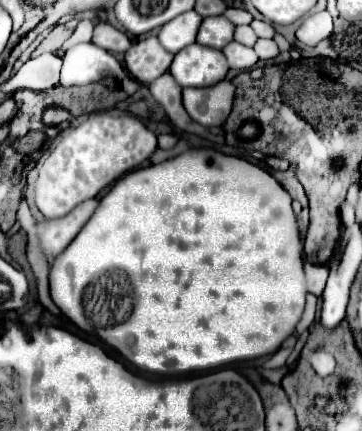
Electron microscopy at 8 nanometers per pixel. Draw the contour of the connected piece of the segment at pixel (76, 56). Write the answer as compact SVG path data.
M79 43L63 55L61 85L91 85L105 77L123 81L127 77L121 63L105 49L93 43Z

